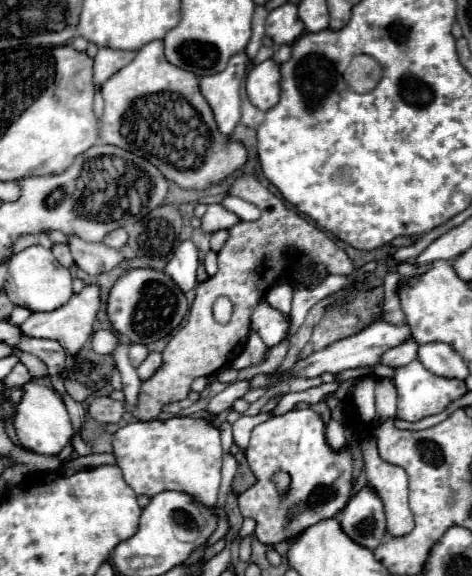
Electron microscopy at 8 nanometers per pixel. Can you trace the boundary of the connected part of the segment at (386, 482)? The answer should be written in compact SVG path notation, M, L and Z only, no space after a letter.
M369 433L361 439L361 451L367 471L367 485L377 489L385 505L387 515L387 533L405 535L413 529L413 513L407 505L407 473L405 469L383 461L377 453L375 435Z

